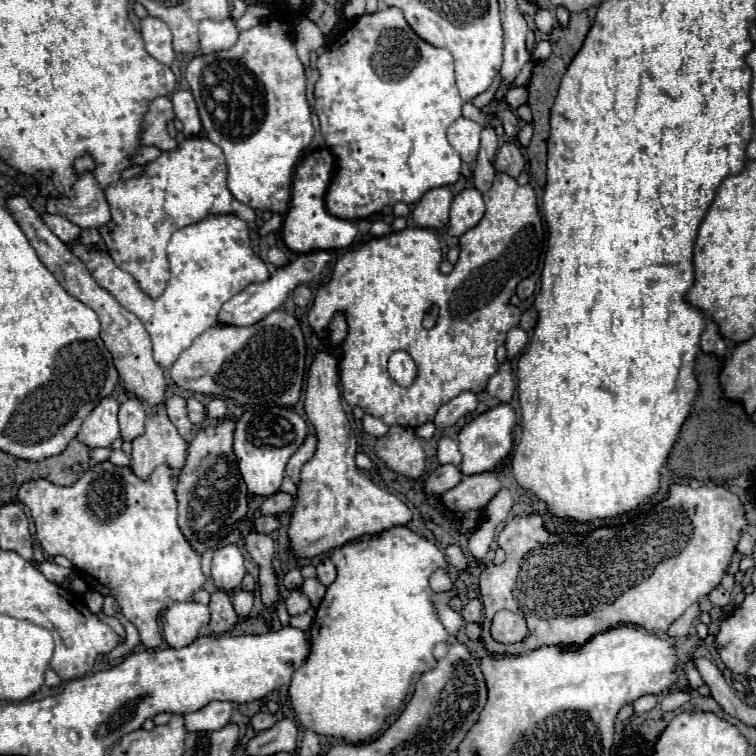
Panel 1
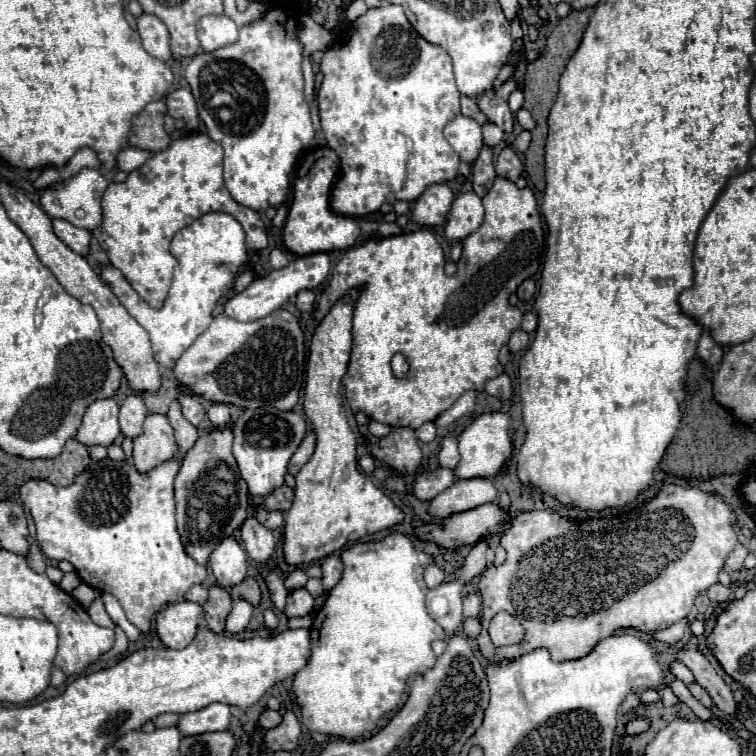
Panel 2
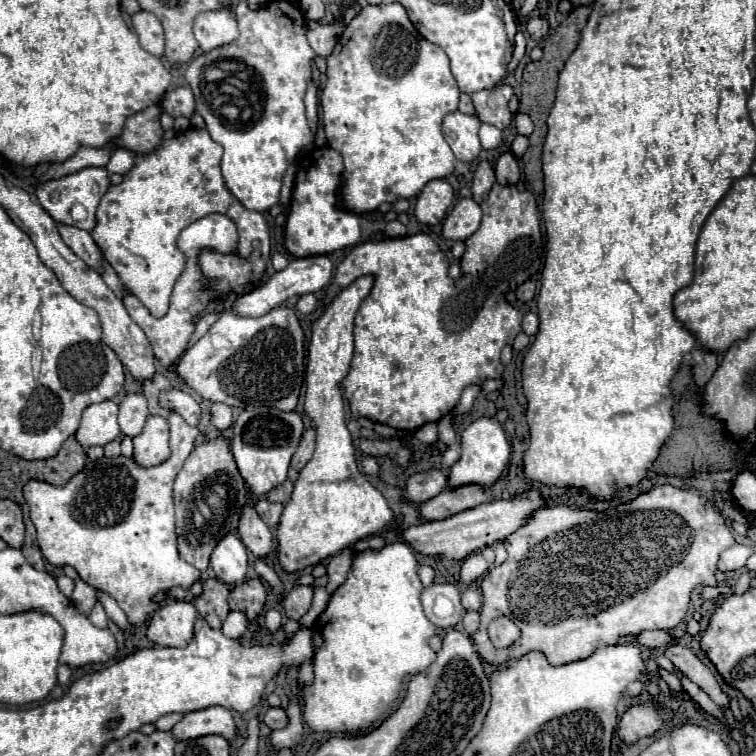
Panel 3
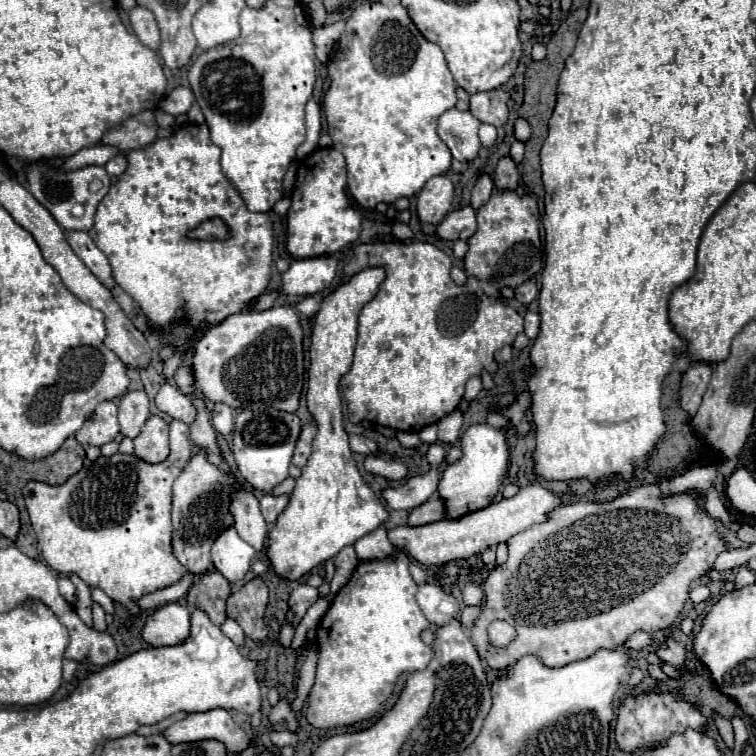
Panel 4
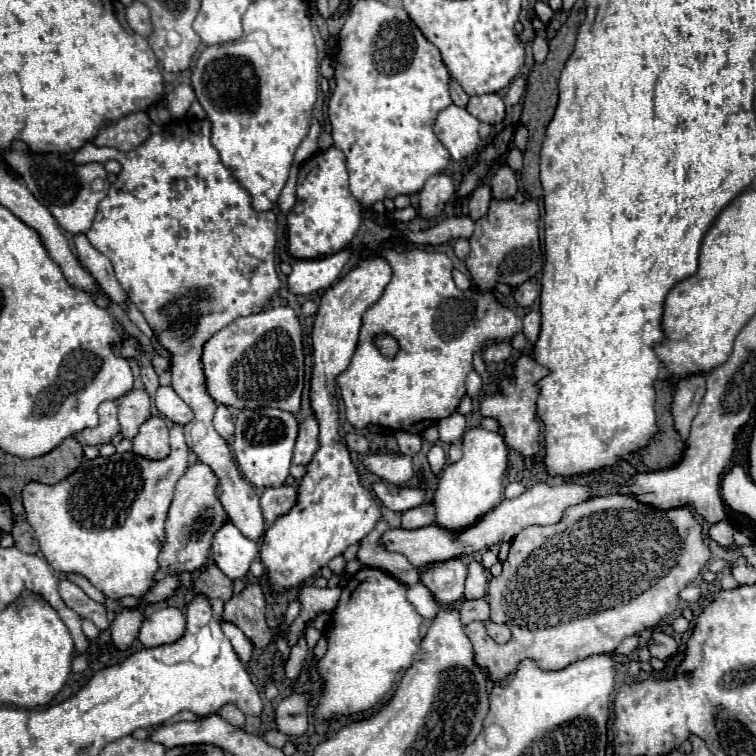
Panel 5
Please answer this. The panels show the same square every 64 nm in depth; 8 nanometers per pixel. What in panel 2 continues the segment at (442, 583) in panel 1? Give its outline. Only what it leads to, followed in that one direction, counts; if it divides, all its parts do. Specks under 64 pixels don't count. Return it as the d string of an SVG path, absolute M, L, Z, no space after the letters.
M430 564L430 566L426 568L426 572L424 572L424 582L428 584L428 588L436 588L438 584L444 582L444 572L442 572L438 566Z

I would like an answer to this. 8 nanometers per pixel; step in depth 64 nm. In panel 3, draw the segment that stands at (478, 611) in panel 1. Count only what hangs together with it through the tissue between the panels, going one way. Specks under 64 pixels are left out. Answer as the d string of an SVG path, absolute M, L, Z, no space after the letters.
M466 588L462 592L462 606L464 610L478 610L482 606L482 594L476 588Z

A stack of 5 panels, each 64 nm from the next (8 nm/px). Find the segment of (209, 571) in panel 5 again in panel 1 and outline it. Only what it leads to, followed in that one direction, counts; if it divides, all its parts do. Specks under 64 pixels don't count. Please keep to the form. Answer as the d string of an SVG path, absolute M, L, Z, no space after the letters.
M216 590L210 596L210 632L212 634L224 634L228 630L232 630L236 626L236 612L232 608L232 600L228 596L228 592Z

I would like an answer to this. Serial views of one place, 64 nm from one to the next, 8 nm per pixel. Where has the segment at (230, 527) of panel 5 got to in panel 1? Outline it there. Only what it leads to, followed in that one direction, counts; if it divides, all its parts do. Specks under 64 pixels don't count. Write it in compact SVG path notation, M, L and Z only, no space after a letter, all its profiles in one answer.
M224 544L214 552L212 578L218 590L234 590L246 574L244 556L236 544Z

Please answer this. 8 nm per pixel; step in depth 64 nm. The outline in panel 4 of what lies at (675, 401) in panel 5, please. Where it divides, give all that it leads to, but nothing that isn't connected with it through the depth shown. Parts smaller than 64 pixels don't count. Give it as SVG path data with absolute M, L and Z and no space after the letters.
M692 364L688 368L688 372L682 376L680 408L684 408L684 412L688 412L688 420L694 418L694 414L700 408L702 396L706 392L708 382L710 382L710 374L712 374L710 366L706 366L706 364Z

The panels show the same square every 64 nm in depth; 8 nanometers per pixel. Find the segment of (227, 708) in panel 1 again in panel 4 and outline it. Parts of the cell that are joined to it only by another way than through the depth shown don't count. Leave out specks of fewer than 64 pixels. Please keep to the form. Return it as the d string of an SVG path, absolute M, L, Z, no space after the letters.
M222 708L190 714L188 718L166 728L162 736L170 744L196 742L196 740L220 740L230 754L242 754L248 746L254 744L252 736L248 736L240 726L236 726L230 712Z

